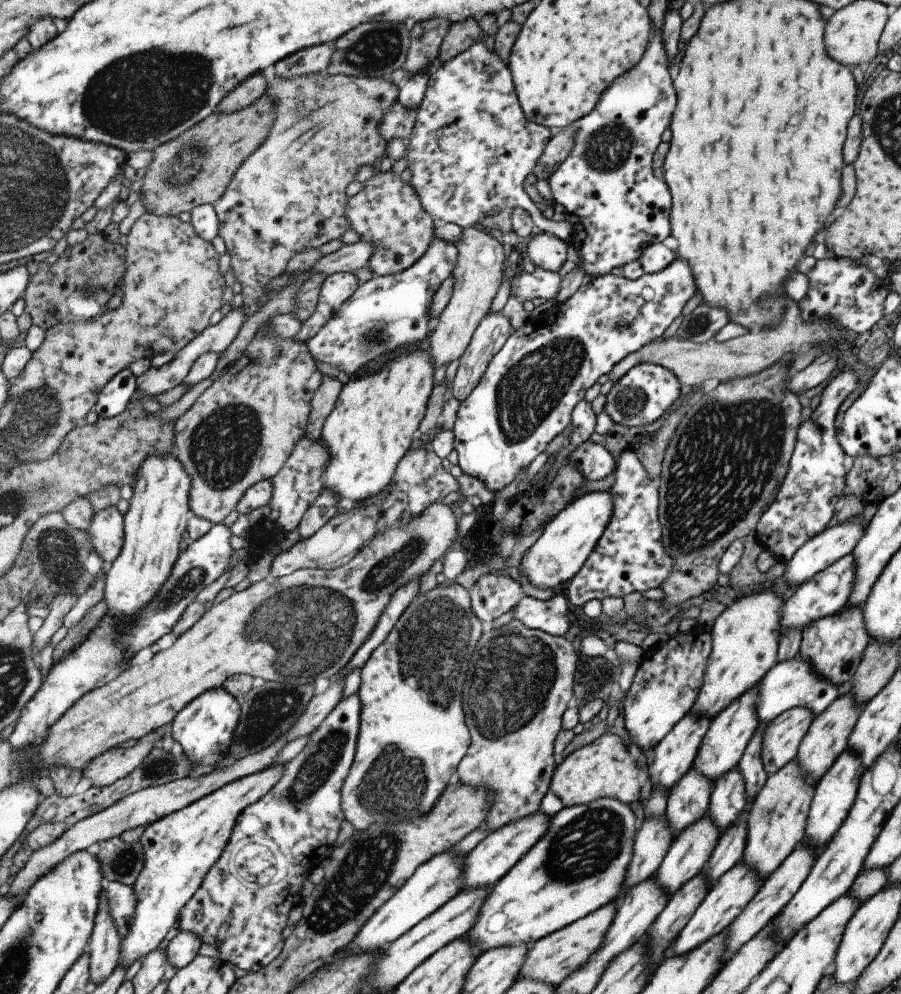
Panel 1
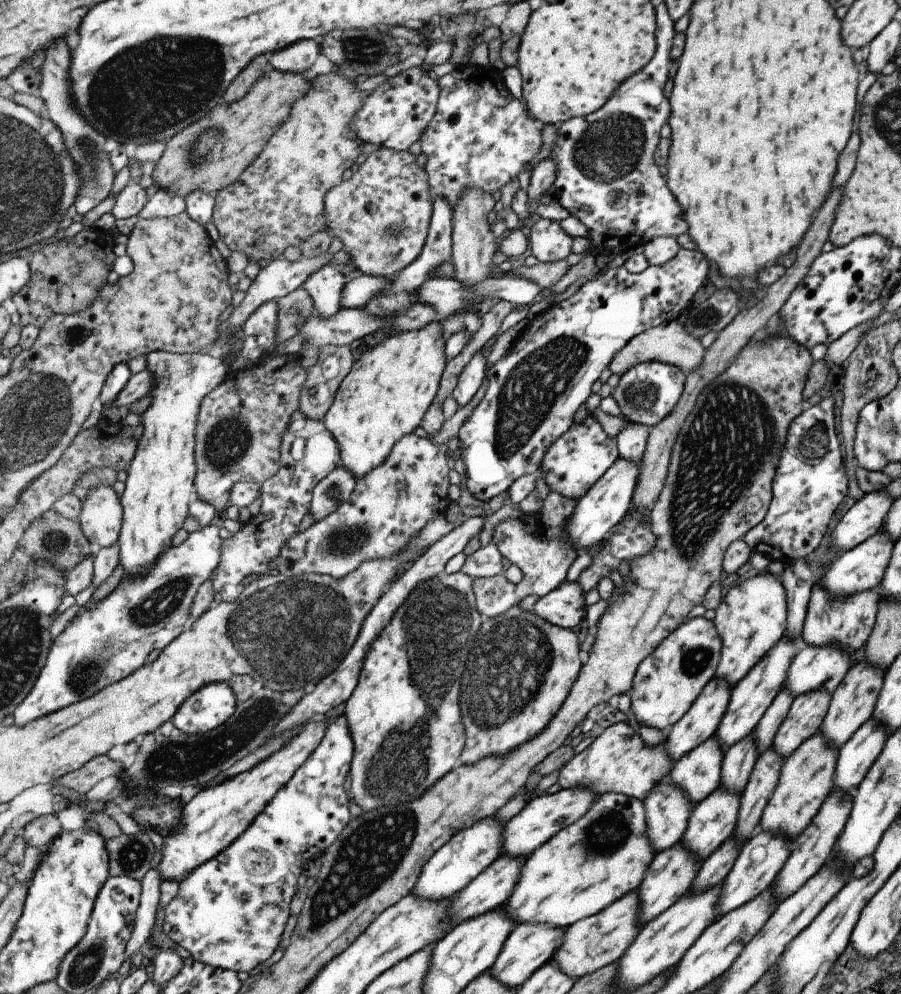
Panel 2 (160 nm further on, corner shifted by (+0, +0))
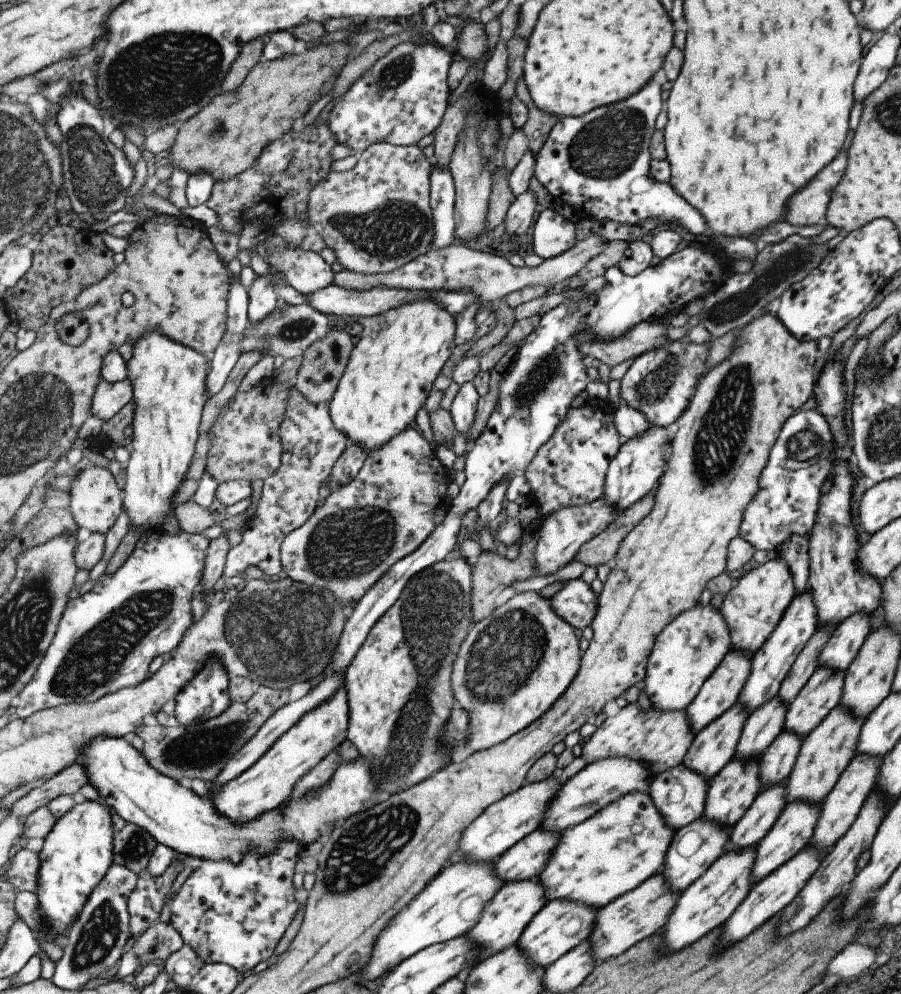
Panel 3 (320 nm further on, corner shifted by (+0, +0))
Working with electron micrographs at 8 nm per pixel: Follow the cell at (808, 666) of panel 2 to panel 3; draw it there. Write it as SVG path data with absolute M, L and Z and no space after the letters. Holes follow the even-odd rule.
M854 612L842 620L835 627L830 639L819 648L816 668L825 665L844 672L870 633L869 618L865 613Z

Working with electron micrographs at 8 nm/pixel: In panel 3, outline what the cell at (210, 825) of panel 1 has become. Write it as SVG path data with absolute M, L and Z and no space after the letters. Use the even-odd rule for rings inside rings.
M342 684L339 690L329 700L316 706L299 719L275 744L268 750L257 764L246 770L239 778L227 783L224 787L211 796L213 789L207 781L193 779L183 782L202 797L209 797L221 814L234 821L244 822L258 818L261 814L268 813L274 808L287 802L296 790L296 784L308 775L323 759L327 759L333 751L347 739L349 731L349 706L346 685Z

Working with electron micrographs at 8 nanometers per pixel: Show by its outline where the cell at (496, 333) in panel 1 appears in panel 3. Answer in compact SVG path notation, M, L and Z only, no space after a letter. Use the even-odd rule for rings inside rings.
M472 381L459 384L459 388L455 392L455 398L453 398L447 411L451 416L451 422L453 422L456 433L465 436L469 432L469 428L473 424L473 418L475 418L478 398Z

